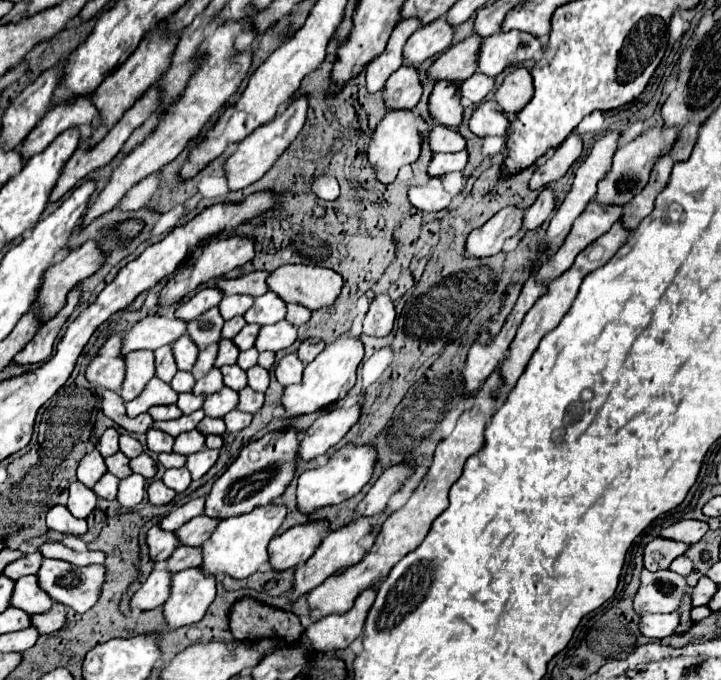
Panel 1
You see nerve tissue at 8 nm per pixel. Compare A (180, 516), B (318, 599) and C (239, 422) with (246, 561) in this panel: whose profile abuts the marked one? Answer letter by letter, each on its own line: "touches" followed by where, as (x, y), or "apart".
A: apart
B: apart
C: apart

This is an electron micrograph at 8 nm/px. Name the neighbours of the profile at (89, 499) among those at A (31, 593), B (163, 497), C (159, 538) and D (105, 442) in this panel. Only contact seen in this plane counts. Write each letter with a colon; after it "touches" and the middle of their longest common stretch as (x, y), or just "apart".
A: apart
B: apart
C: apart
D: apart

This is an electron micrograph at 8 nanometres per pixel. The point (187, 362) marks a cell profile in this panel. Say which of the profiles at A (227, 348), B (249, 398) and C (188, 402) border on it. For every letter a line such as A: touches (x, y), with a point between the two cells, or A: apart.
A: apart
B: apart
C: apart

